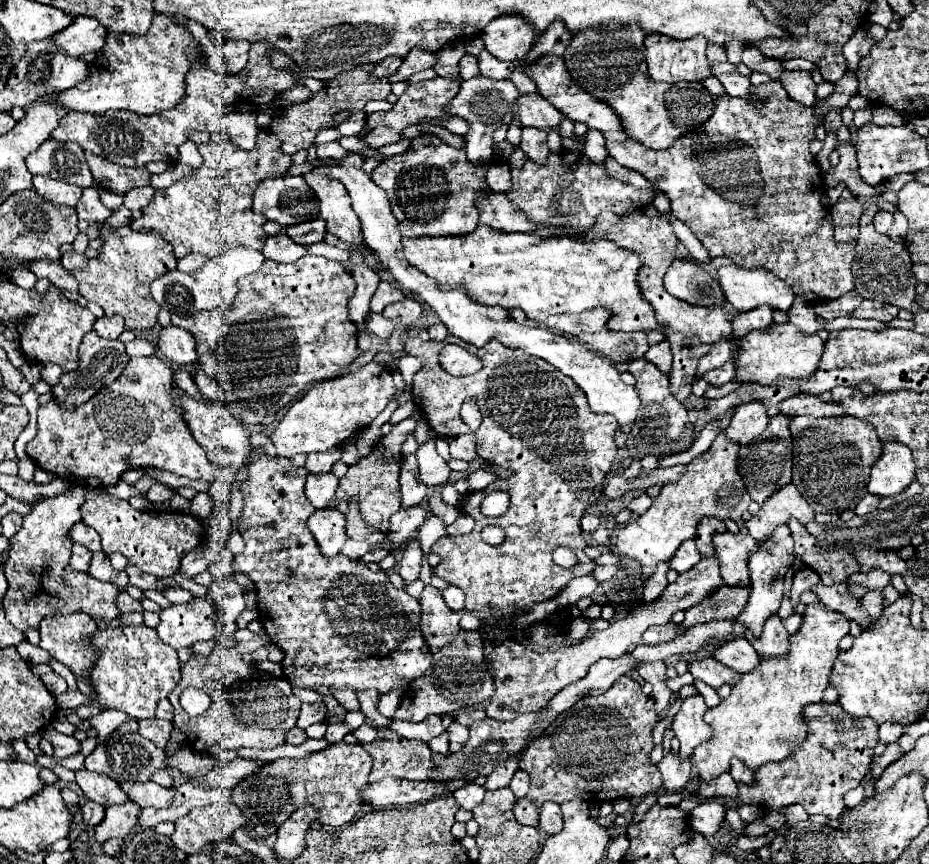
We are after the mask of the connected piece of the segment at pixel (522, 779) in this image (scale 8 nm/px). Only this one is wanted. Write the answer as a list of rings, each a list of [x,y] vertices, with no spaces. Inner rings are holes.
[[[518,770],[518,772],[512,776],[512,780],[510,780],[510,790],[514,792],[516,798],[526,796],[526,792],[530,790],[530,778],[528,778],[528,774],[526,774],[524,770]]]

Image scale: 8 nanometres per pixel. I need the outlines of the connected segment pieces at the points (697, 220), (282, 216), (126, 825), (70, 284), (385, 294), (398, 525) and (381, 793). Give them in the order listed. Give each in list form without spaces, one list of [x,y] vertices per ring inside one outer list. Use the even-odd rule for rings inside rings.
[[[544,56],[536,60],[526,74],[536,82],[538,92],[572,122],[582,122],[588,128],[600,130],[606,136],[608,154],[618,164],[638,170],[656,184],[658,190],[670,198],[672,214],[692,230],[712,258],[730,256],[740,268],[766,268],[774,276],[782,278],[798,298],[806,298],[812,304],[836,300],[854,290],[850,264],[856,256],[856,240],[850,244],[834,240],[830,210],[820,202],[825,192],[822,172],[818,170],[808,146],[796,150],[796,144],[810,142],[820,120],[814,116],[814,108],[792,102],[780,82],[770,80],[756,88],[756,96],[764,100],[760,106],[752,106],[748,100],[738,100],[728,94],[716,98],[714,114],[702,128],[682,136],[668,150],[650,150],[624,134],[620,118],[614,110],[610,110],[610,106],[588,96],[572,82],[562,58]]]
[[[302,176],[266,178],[256,186],[252,210],[280,226],[300,224],[318,218],[318,204],[298,204],[306,198],[314,198],[314,192]]]
[[[126,802],[120,806],[108,806],[104,820],[94,828],[94,840],[104,844],[110,838],[124,838],[136,826],[140,806]]]
[[[58,262],[58,264],[32,264],[28,266],[38,278],[48,278],[54,286],[58,288],[64,288],[64,290],[70,290],[70,292],[76,292],[78,290],[78,284],[76,280],[72,280],[72,276],[64,270],[64,266]]]
[[[382,280],[380,286],[378,286],[378,290],[376,290],[376,294],[374,294],[372,300],[370,300],[370,310],[372,310],[372,312],[382,312],[384,306],[388,306],[390,302],[400,302],[400,300],[404,300],[404,298],[406,298],[404,290],[400,290],[400,288],[398,288],[396,284],[392,284],[392,282]]]
[[[410,506],[410,508],[400,508],[392,520],[390,520],[390,532],[388,540],[392,542],[392,548],[398,548],[402,542],[410,540],[412,534],[424,524],[426,520],[426,508],[424,506]]]
[[[384,778],[378,784],[368,784],[364,788],[364,800],[370,806],[406,806],[414,802],[428,802],[436,796],[452,794],[458,788],[470,784],[468,780],[452,780],[442,784],[436,781],[398,780],[398,778]]]

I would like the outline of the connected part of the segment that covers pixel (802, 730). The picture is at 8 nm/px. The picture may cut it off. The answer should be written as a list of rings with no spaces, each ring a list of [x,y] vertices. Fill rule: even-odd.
[[[820,602],[810,604],[804,612],[804,622],[800,630],[790,636],[790,654],[784,656],[784,660],[762,658],[760,668],[756,668],[756,672],[746,672],[740,676],[740,682],[732,686],[732,692],[726,700],[722,700],[714,708],[708,708],[708,712],[704,714],[704,722],[712,728],[712,738],[700,744],[692,756],[692,764],[698,770],[700,782],[710,782],[716,780],[720,774],[730,772],[730,758],[742,760],[750,772],[756,772],[766,762],[780,762],[794,752],[794,748],[806,738],[808,732],[808,724],[802,712],[808,704],[822,702],[822,692],[828,688],[828,678],[838,656],[838,642],[842,640],[842,636],[848,634],[848,630],[850,626],[846,618],[824,608],[824,604]]]

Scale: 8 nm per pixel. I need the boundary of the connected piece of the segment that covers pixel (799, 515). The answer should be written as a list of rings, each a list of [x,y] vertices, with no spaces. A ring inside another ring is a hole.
[[[788,484],[780,488],[780,492],[774,492],[768,498],[768,504],[762,504],[758,514],[746,522],[746,528],[762,546],[766,544],[766,536],[770,532],[782,524],[788,524],[788,518],[796,518],[800,524],[814,520],[814,510],[800,496],[800,492],[796,492],[794,484]]]

